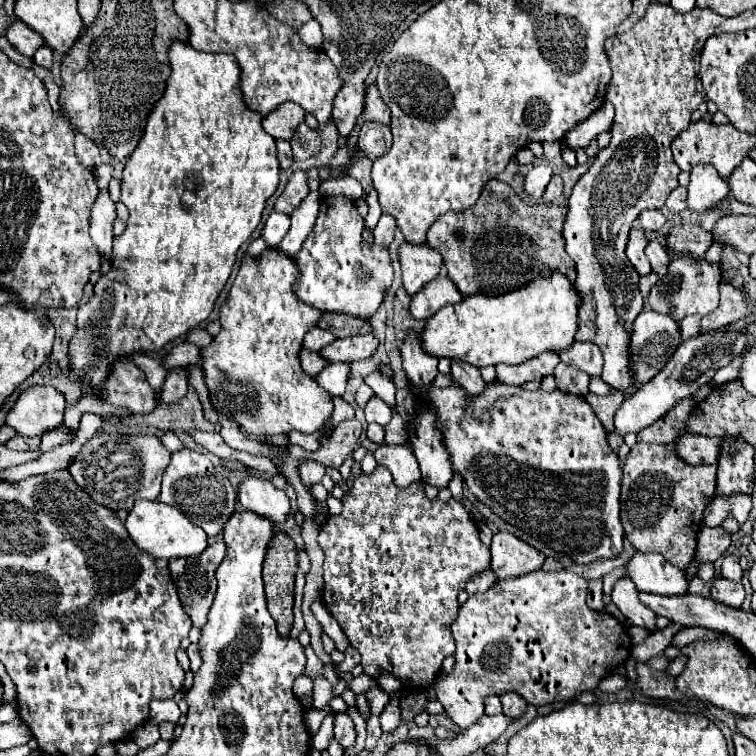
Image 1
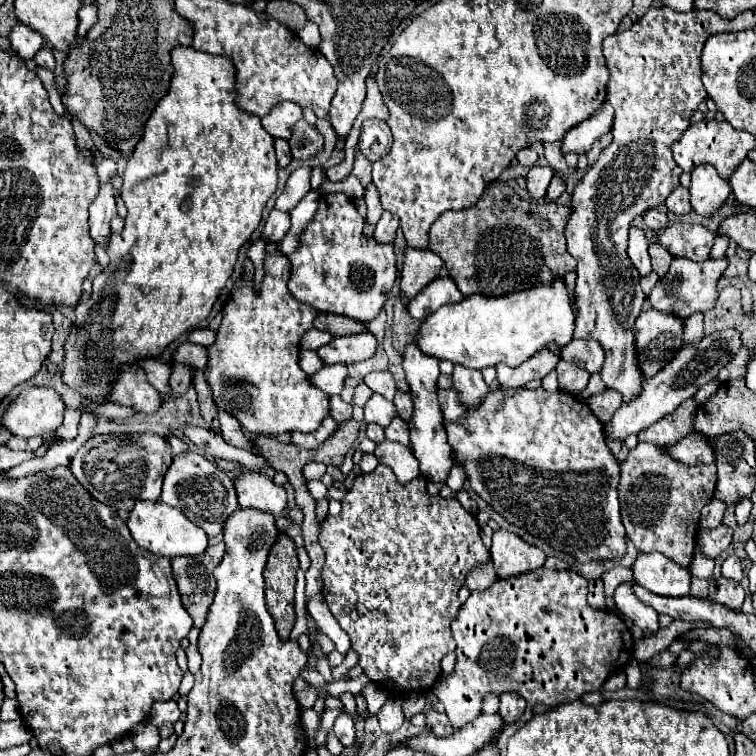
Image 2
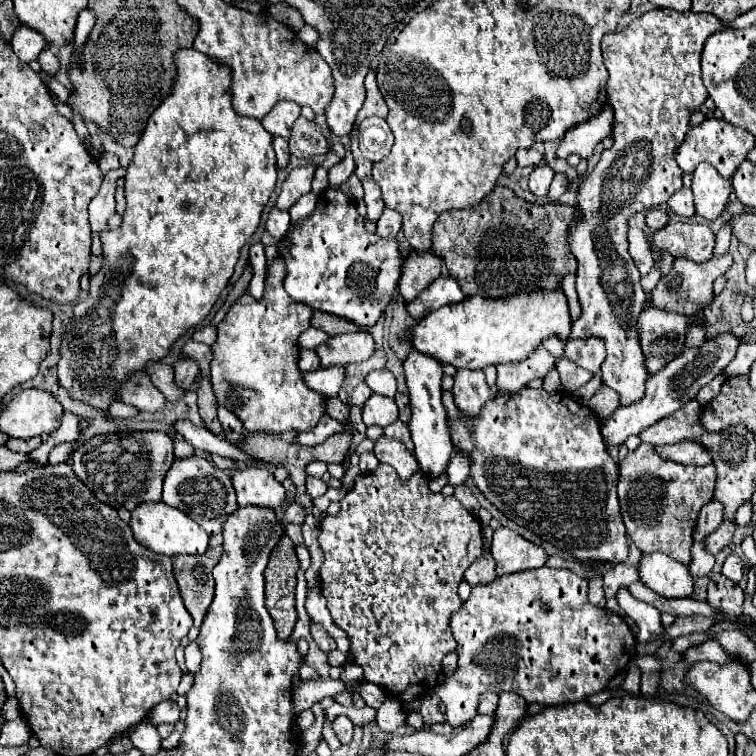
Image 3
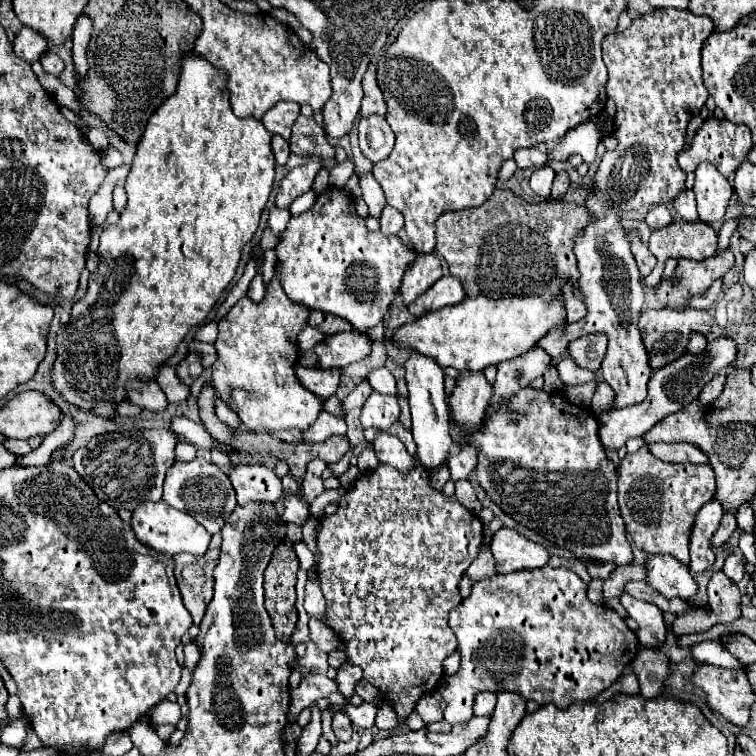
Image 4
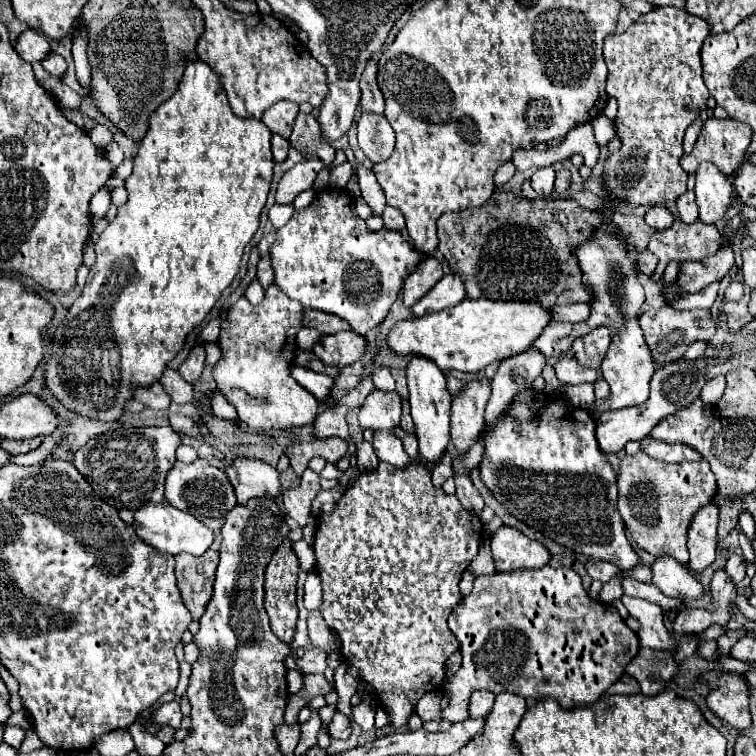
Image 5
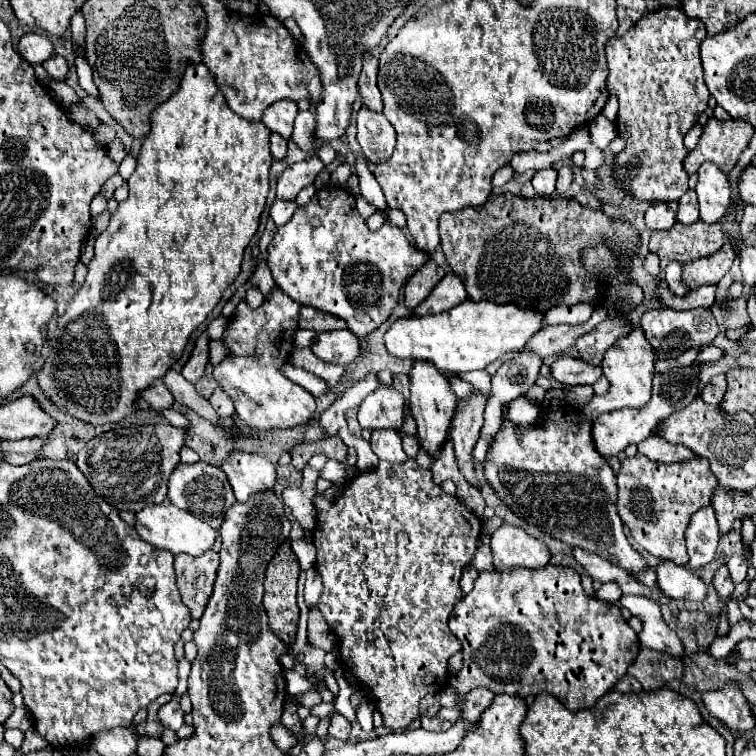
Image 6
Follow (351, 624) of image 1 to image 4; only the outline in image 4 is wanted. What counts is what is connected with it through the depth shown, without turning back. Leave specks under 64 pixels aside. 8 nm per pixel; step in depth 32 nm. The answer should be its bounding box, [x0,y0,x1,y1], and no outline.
[316,462,482,726]

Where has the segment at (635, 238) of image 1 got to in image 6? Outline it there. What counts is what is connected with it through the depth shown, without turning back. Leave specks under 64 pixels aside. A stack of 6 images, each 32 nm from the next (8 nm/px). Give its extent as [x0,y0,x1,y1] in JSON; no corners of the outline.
[644,252,662,276]

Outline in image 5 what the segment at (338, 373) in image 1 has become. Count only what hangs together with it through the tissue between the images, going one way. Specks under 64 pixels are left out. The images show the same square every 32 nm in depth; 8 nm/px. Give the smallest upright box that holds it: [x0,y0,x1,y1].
[290,366,334,400]

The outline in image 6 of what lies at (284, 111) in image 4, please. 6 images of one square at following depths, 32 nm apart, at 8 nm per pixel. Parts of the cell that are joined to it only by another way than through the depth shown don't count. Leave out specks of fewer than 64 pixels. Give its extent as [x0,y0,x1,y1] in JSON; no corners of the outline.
[262,100,298,140]

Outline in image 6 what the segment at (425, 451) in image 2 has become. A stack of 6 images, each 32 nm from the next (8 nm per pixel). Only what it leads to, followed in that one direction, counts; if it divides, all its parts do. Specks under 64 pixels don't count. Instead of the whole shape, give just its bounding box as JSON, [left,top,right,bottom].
[410,360,456,456]

